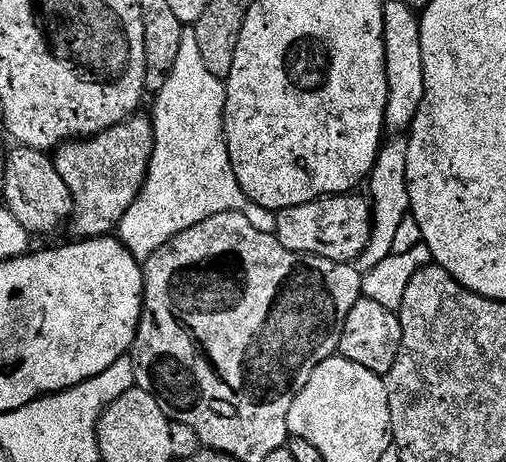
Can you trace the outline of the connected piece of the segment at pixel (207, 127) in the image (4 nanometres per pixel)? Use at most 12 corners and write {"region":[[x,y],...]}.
{"region":[[193,27],[154,98],[153,154],[119,240],[144,262],[252,203],[223,134],[225,83]]}

